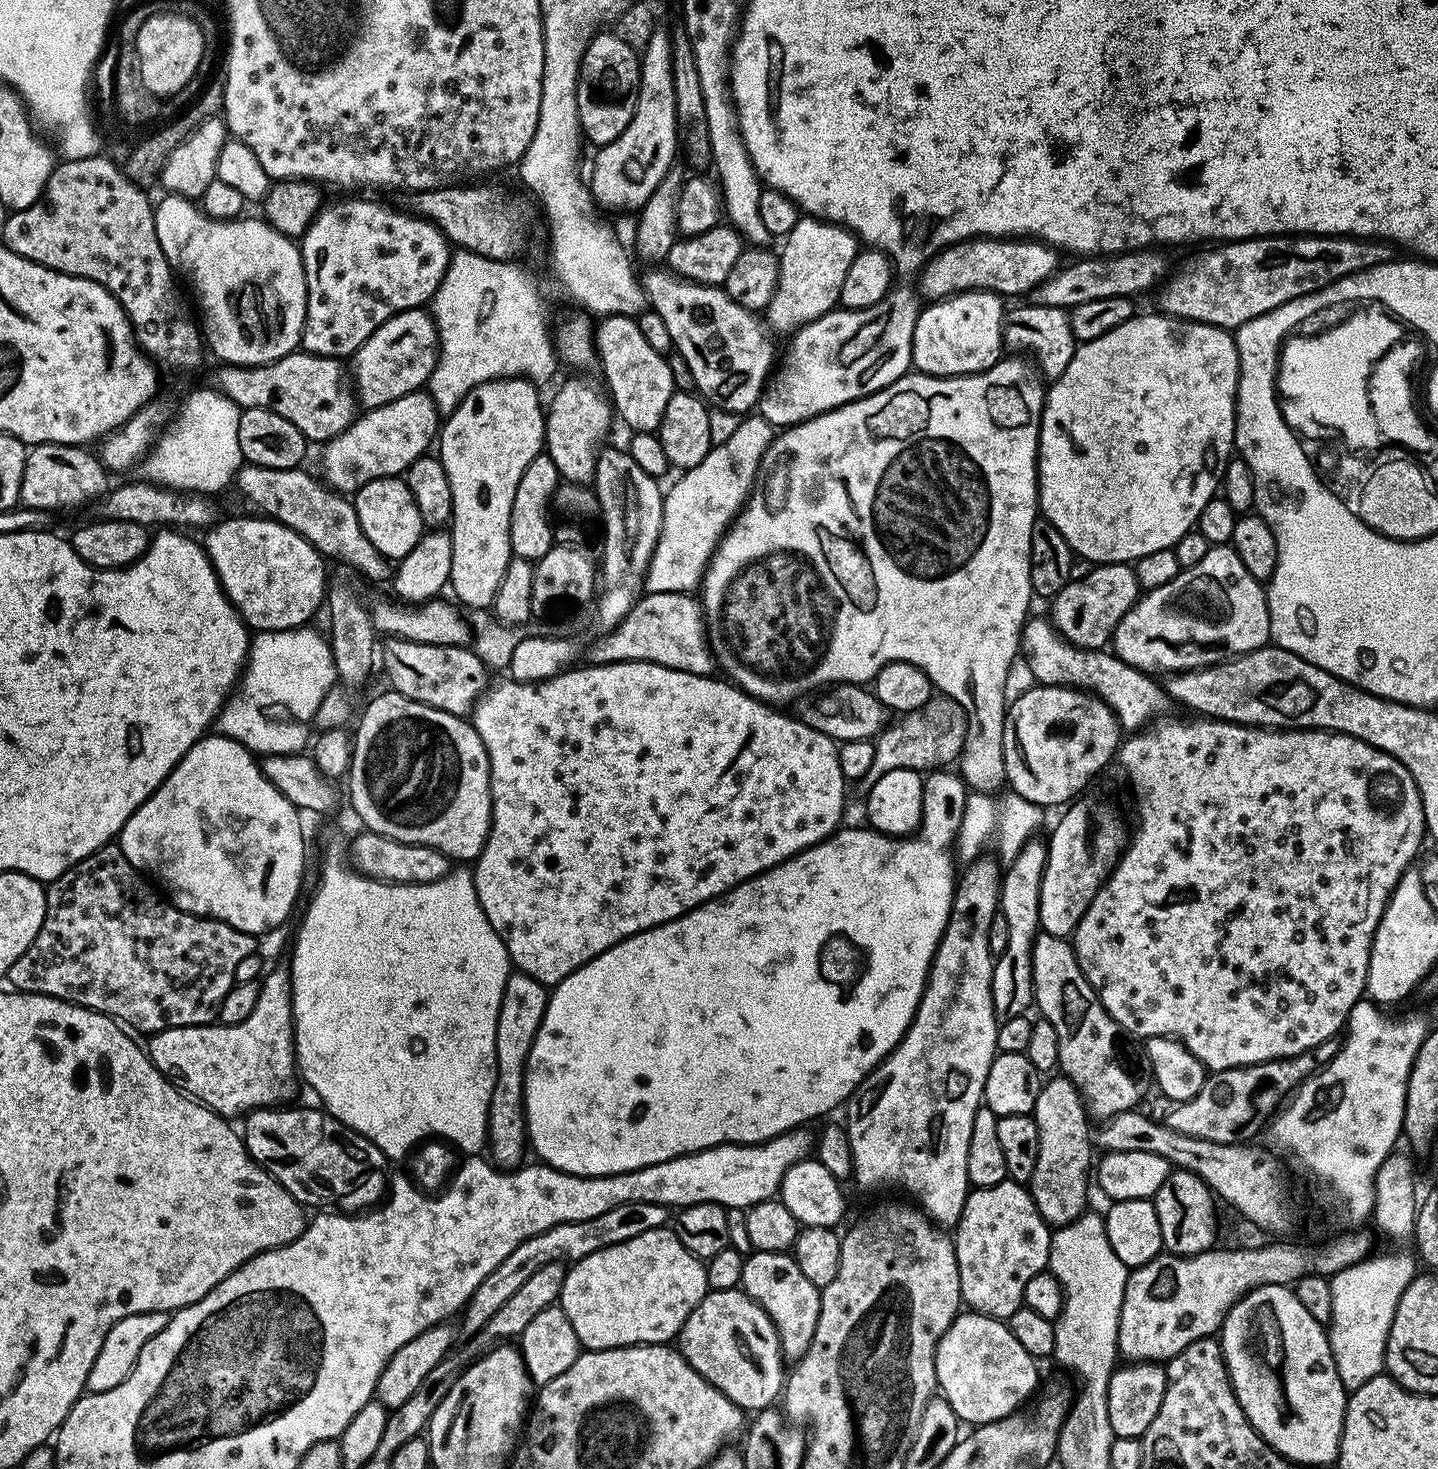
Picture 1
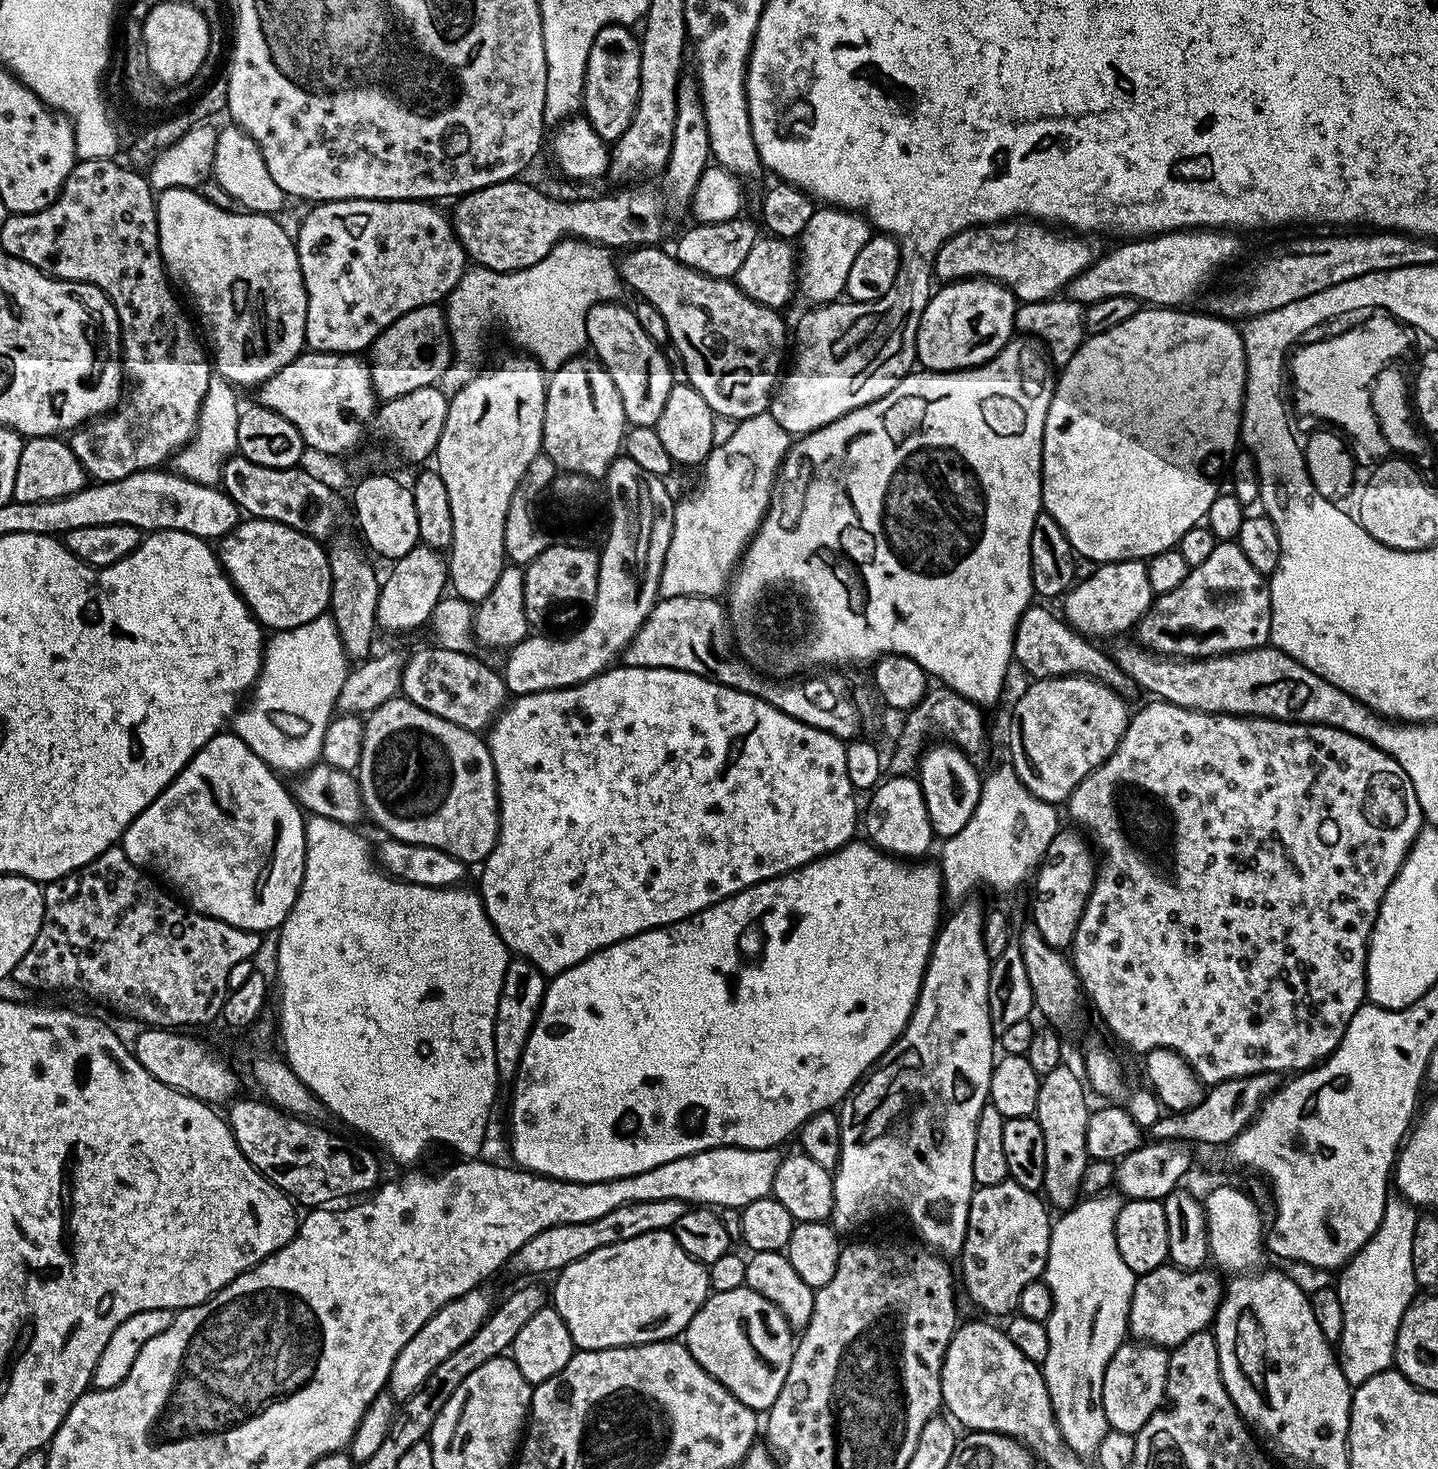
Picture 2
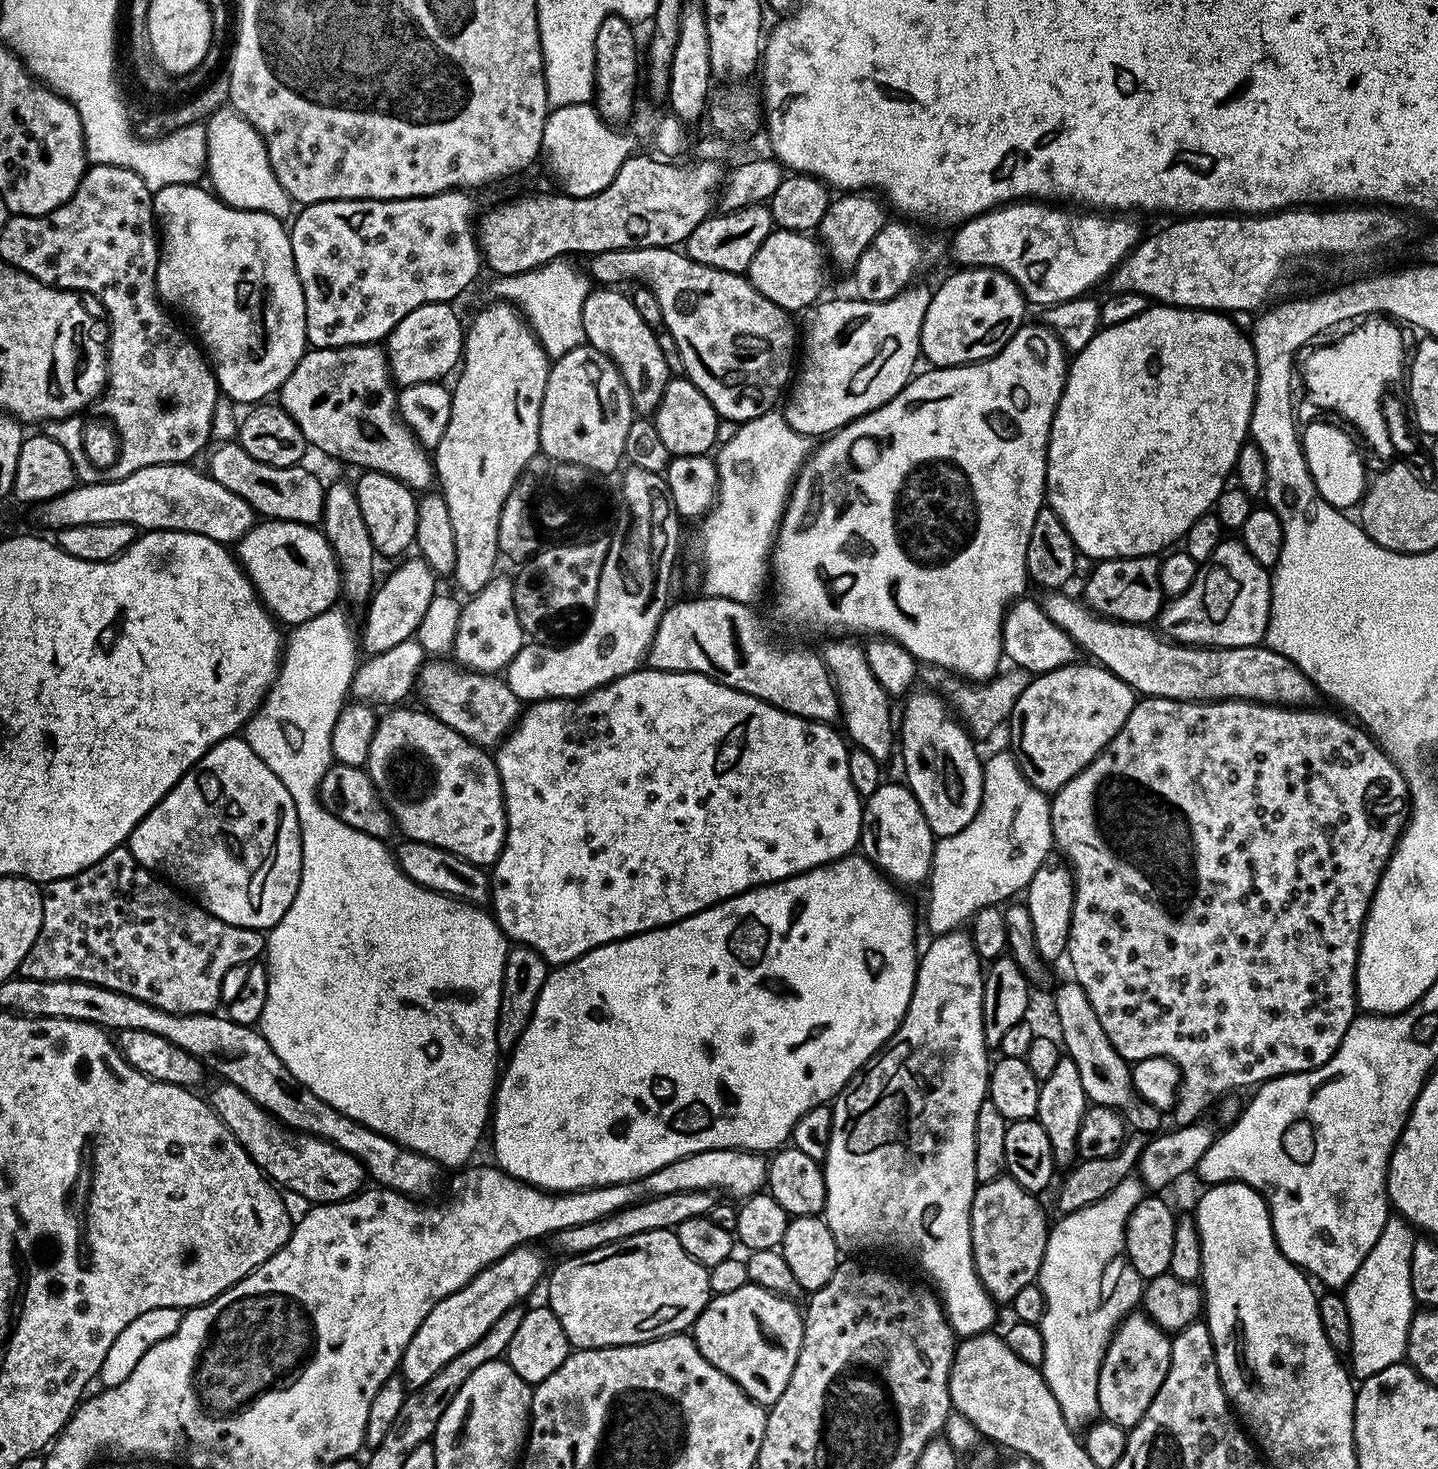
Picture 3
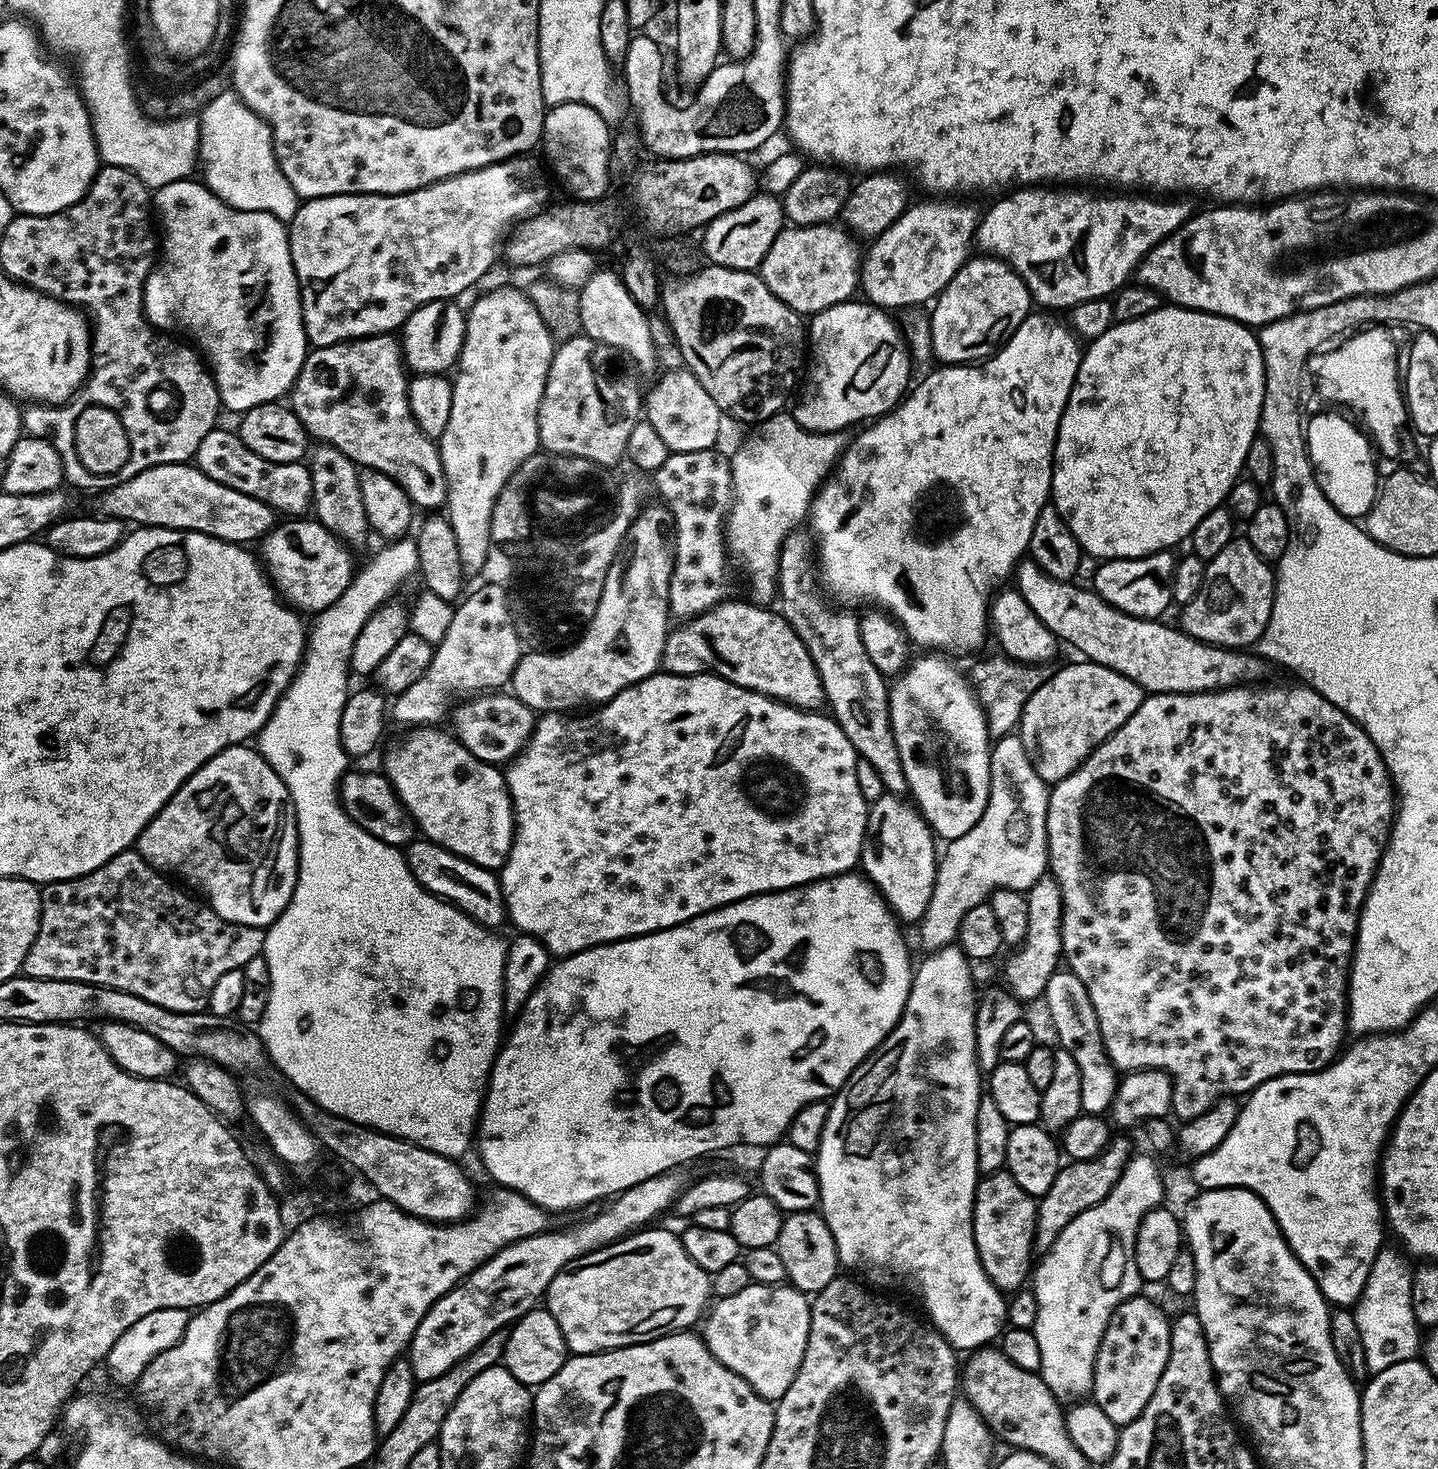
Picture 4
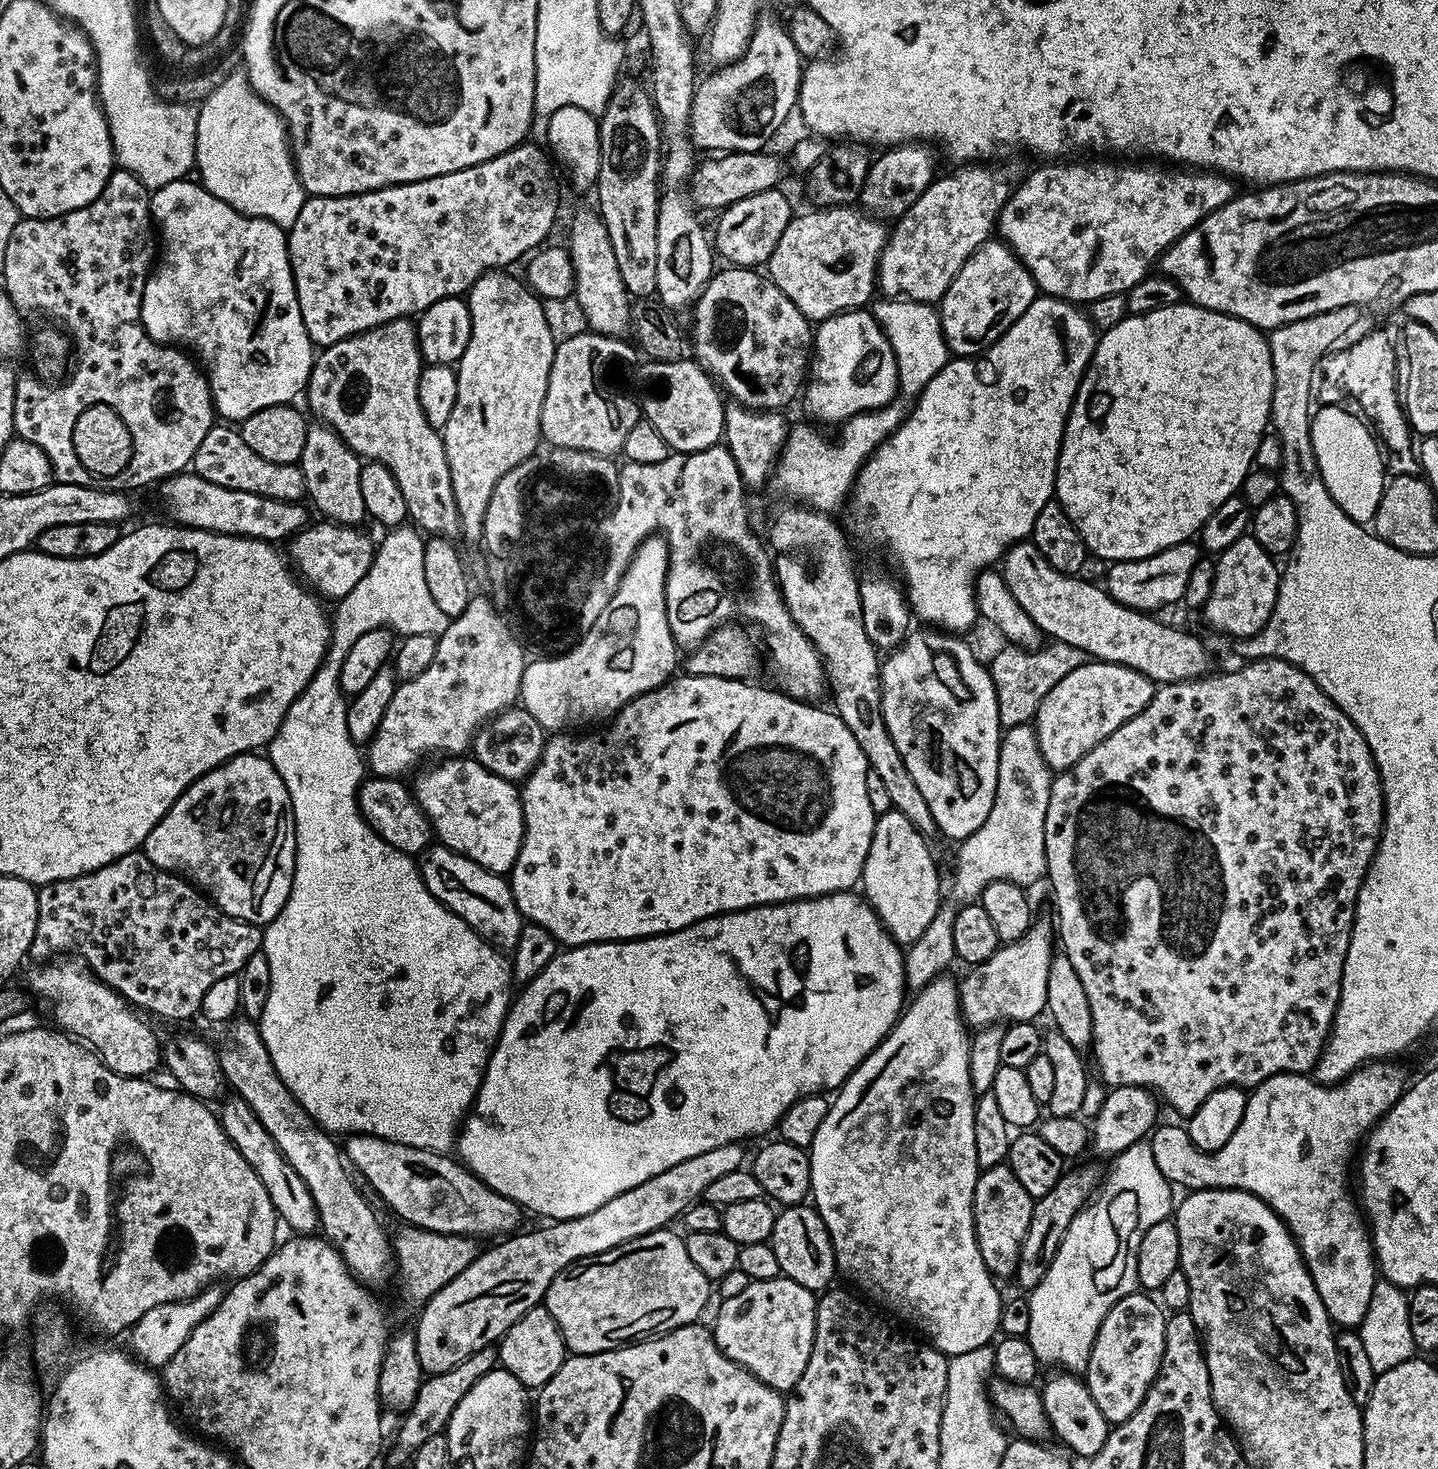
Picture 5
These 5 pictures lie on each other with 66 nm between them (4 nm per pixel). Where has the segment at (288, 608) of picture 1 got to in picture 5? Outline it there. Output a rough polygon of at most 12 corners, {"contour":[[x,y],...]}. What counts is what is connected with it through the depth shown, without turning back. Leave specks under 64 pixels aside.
{"contour":[[309,523],[287,541],[299,579],[339,602],[372,565],[356,526]]}

